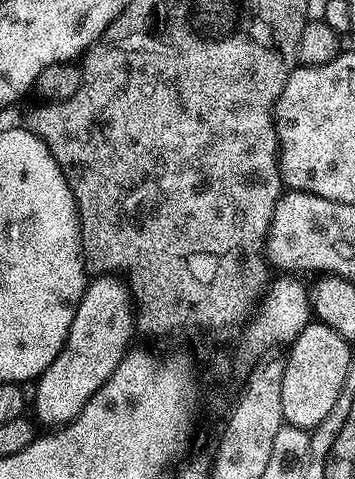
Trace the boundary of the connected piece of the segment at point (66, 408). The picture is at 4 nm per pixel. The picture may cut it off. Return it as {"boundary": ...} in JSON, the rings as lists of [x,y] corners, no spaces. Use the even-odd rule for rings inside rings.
{"boundary":[[[96,278],[87,285],[76,304],[76,313],[70,322],[63,348],[50,362],[48,369],[35,381],[36,397],[31,397],[30,412],[40,424],[63,426],[70,423],[90,402],[90,398],[114,374],[120,361],[125,359],[124,346],[134,333],[134,320],[125,293],[107,284],[107,279]]]}

